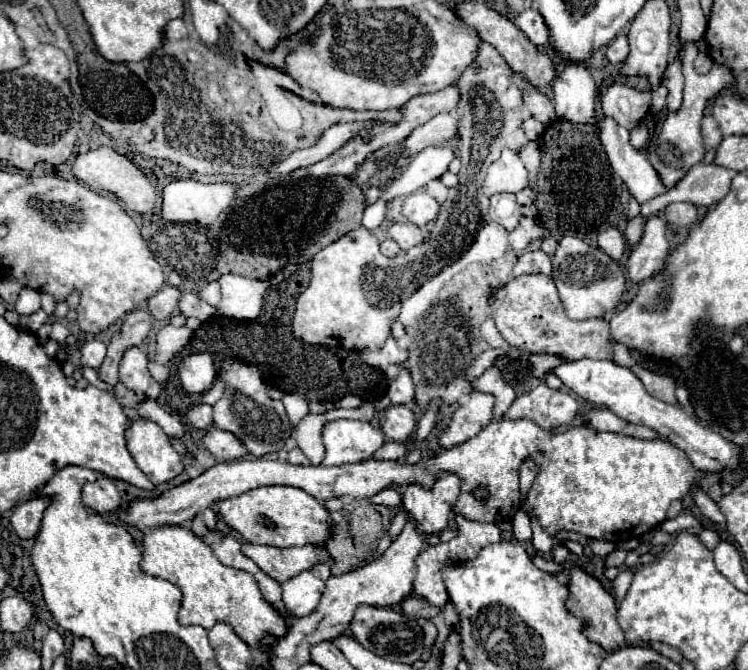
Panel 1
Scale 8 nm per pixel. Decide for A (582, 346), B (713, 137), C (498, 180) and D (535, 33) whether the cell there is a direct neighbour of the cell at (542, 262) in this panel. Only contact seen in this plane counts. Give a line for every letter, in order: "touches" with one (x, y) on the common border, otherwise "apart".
A: touches (533, 273)
B: apart
C: apart
D: apart

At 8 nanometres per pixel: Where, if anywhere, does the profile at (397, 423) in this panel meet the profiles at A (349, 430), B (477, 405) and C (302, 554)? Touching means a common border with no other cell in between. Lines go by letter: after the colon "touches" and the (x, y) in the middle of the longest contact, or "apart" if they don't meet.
A: touches (383, 433)
B: apart
C: apart

